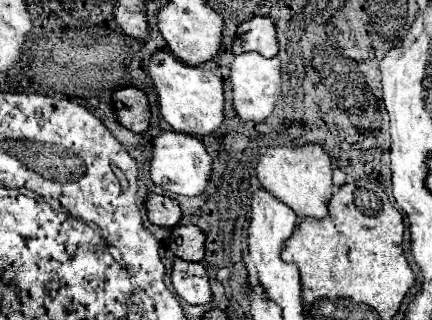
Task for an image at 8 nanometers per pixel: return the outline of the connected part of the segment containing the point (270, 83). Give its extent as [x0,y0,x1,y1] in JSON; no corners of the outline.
[230,52,282,124]

